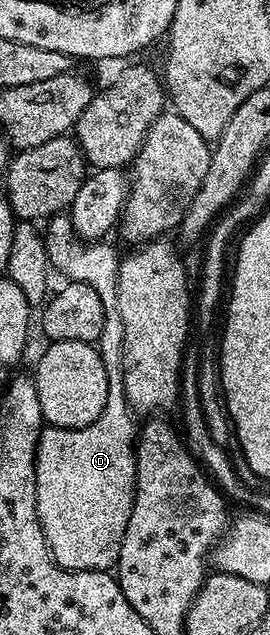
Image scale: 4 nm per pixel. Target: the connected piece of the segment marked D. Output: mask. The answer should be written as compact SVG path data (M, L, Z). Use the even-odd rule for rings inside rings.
M57 215L47 222L48 229L43 230L44 242L46 243L46 251L48 252L48 263L53 270L56 269L68 281L81 281L90 287L94 287L94 291L98 291L98 299L102 299L102 307L106 311L106 323L102 323L102 335L98 342L100 358L104 360L104 366L108 372L108 405L102 411L102 415L98 419L94 419L94 423L90 423L81 429L59 429L53 425L41 429L40 442L36 448L36 510L38 511L38 519L40 526L44 529L44 538L52 552L54 558L63 569L103 569L111 570L115 566L118 555L122 551L122 539L126 535L126 523L130 523L130 511L132 510L132 501L136 497L136 443L138 440L138 421L134 416L132 409L127 404L126 395L124 394L120 383L120 343L124 339L122 331L122 315L118 315L118 275L120 274L121 258L116 257L116 249L112 245L107 245L107 240L96 240L87 242L78 238L74 227L71 225L71 219L68 215Z

